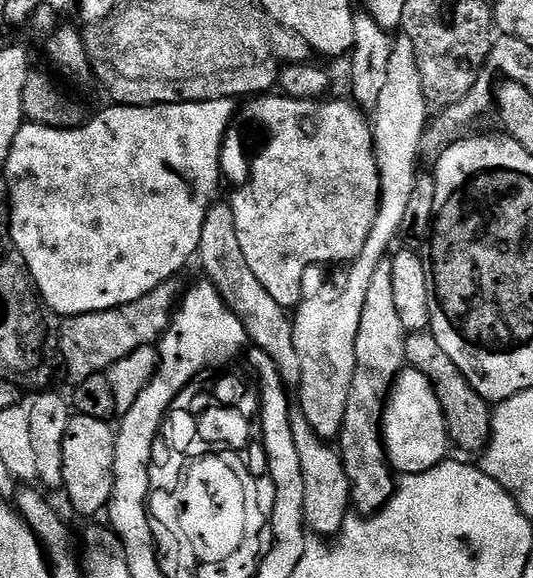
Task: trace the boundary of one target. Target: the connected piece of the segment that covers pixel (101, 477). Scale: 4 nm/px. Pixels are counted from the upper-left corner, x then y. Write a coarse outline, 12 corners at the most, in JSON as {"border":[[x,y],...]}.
{"border":[[73,413],[63,493],[80,514],[108,509],[116,430]]}

